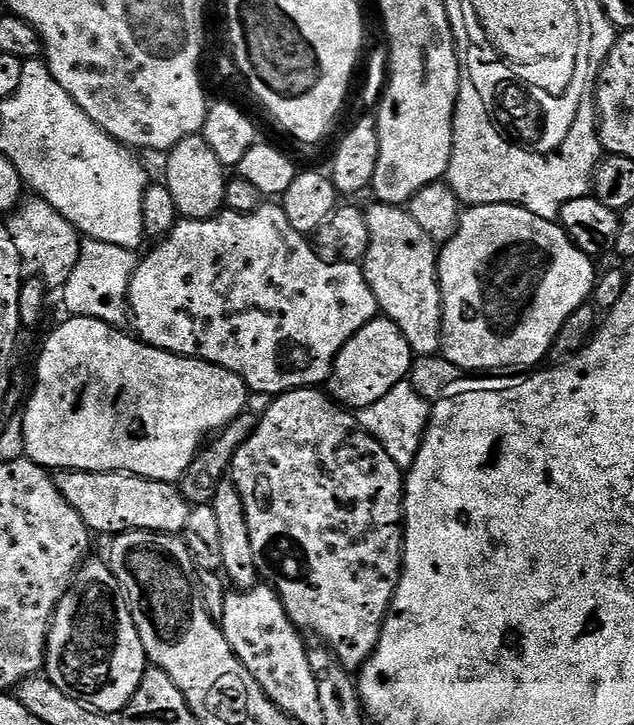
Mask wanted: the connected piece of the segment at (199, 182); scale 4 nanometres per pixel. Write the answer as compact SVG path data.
M197 134L186 137L178 142L172 151L167 153L168 165L164 168L163 183L167 184L177 213L186 220L208 220L217 215L224 208L224 195L229 177L224 176L226 166L210 150L203 135Z

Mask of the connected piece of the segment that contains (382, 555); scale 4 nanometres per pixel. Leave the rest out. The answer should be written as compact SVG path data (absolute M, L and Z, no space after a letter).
M319 387L296 388L275 397L273 405L264 416L257 419L250 438L242 442L238 454L234 454L232 459L230 479L242 498L242 506L246 506L246 526L250 526L254 566L258 566L261 577L280 595L286 606L286 614L295 622L296 627L305 633L316 630L328 642L327 649L336 655L341 666L349 670L363 668L378 646L384 620L388 617L388 609L392 607L392 599L400 581L400 571L404 565L404 477L405 473L394 462L394 458L386 454L379 440L375 440L361 426L359 419L351 411L345 410Z

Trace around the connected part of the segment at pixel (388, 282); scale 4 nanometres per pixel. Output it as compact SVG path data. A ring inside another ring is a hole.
M379 202L373 203L373 205L373 208L371 209L369 207L366 212L366 224L370 230L370 246L364 255L362 267L366 282L376 299L376 307L387 319L394 322L394 326L398 326L398 330L402 330L402 334L410 346L413 357L437 355L442 348L442 322L444 321L444 305L442 304L442 294L440 293L440 266L438 263L437 245L433 244L430 234L426 234L426 230L422 230L422 226L418 226L418 222L414 222L414 218L410 218L407 207L398 204L382 204Z

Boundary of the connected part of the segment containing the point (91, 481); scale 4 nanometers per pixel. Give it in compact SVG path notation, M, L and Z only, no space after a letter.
M60 470L54 479L62 498L82 514L82 522L93 533L167 532L183 533L189 503L175 483L147 480L130 472L73 472Z

